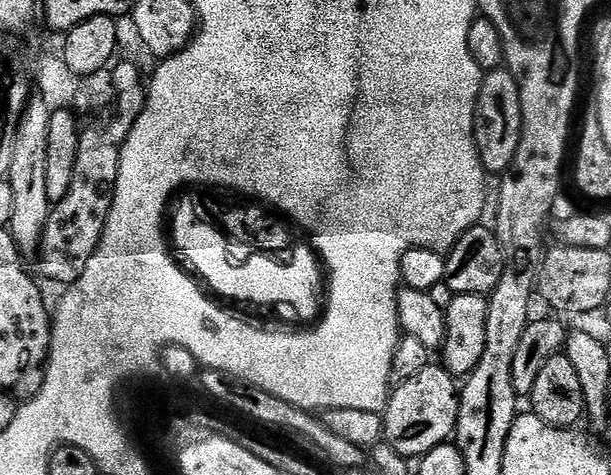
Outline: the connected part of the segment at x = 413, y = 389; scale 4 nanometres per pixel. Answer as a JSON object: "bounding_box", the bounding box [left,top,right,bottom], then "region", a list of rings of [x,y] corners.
{"bounding_box":[381,363,460,459],"region":[[[429,363],[413,379],[398,382],[390,390],[387,408],[381,414],[383,441],[408,459],[421,458],[433,447],[450,442],[459,414],[460,392],[456,378],[439,363]]]}

